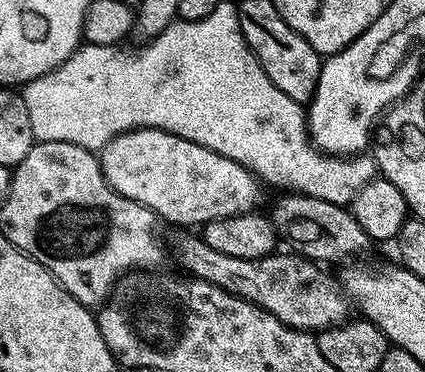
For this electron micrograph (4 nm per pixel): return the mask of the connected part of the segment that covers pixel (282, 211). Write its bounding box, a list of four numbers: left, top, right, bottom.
[271,194,371,266]

